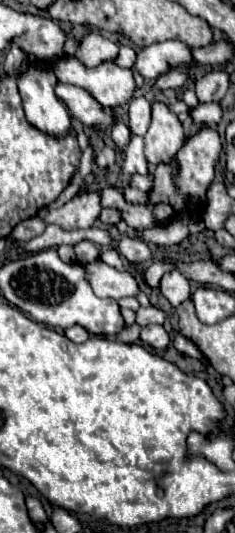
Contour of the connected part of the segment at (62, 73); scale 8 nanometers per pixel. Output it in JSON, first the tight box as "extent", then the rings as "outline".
{"extent":[54,55,134,107],"outline":[[[64,55],[54,63],[58,83],[68,83],[86,89],[98,103],[106,107],[122,107],[134,95],[134,79],[130,69],[122,69],[116,63],[100,63],[90,69],[84,67],[74,55]]]}

